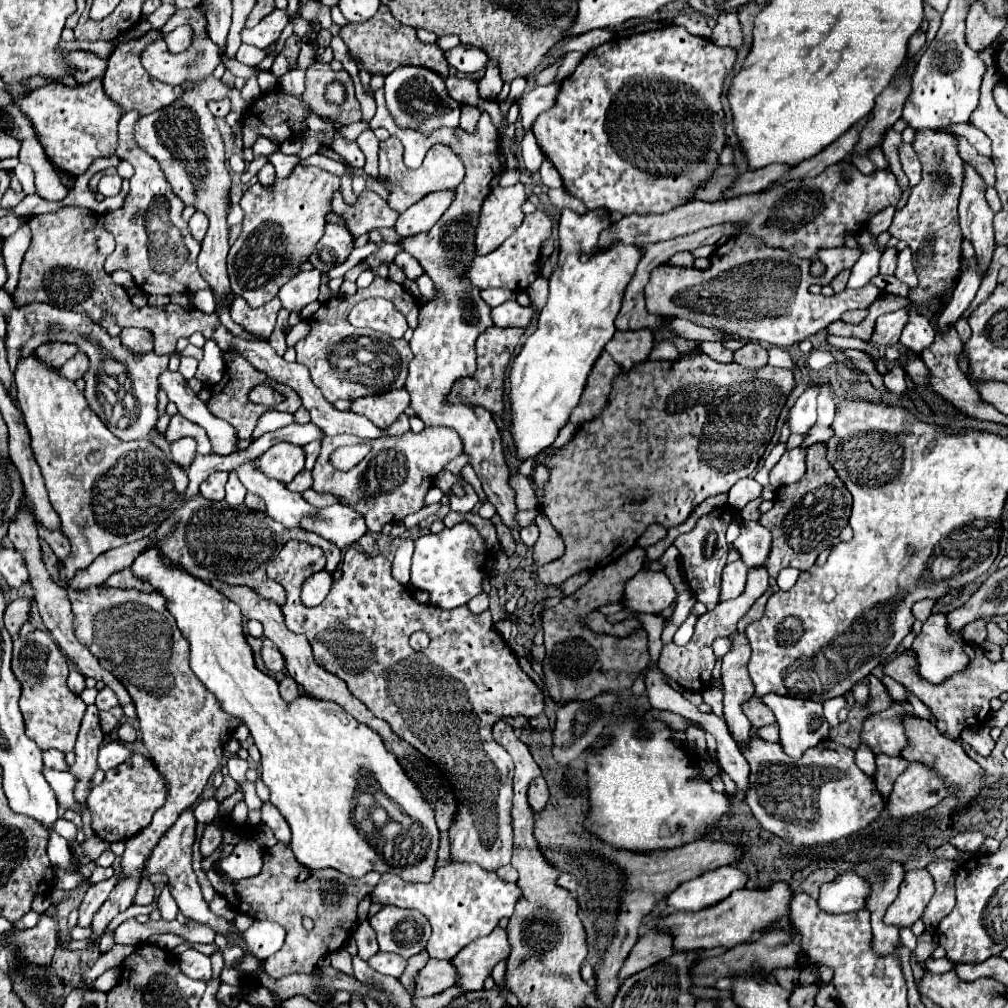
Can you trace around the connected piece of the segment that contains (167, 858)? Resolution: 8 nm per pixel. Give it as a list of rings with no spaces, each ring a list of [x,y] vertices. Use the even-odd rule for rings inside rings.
[[[185,810],[185,812],[179,816],[179,820],[171,826],[171,830],[167,830],[167,832],[161,836],[159,844],[151,850],[149,858],[145,860],[145,868],[143,868],[143,872],[141,872],[141,878],[149,878],[151,874],[157,874],[157,872],[167,874],[167,876],[169,876],[168,883],[169,886],[171,886],[171,894],[179,910],[181,910],[181,914],[183,914],[185,918],[189,918],[189,920],[195,920],[195,922],[199,922],[199,924],[203,924],[203,926],[209,926],[211,930],[215,930],[217,934],[221,934],[221,936],[227,938],[233,924],[231,924],[229,920],[221,918],[221,916],[215,916],[215,914],[209,910],[209,904],[203,900],[201,888],[199,888],[199,884],[197,884],[197,876],[195,876],[193,868],[191,868],[191,852],[193,852],[193,844],[195,844],[195,826],[197,826],[197,820],[195,820],[195,816],[193,816],[193,810]]]

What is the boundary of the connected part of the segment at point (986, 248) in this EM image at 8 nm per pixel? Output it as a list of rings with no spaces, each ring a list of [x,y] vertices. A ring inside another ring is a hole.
[[[965,164],[965,182],[959,198],[959,222],[965,238],[975,246],[975,258],[979,262],[979,272],[987,270],[995,250],[993,240],[993,210],[985,202],[985,182],[973,170],[971,164]]]

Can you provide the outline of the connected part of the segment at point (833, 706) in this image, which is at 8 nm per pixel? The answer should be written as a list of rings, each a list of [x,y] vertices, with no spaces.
[[[839,696],[839,698],[831,698],[831,700],[825,700],[823,702],[823,710],[825,710],[825,716],[827,716],[827,722],[829,726],[837,726],[839,720],[837,720],[837,712],[845,706],[845,698]]]

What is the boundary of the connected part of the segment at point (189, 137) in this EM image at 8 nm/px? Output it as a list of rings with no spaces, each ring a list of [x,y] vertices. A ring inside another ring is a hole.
[[[213,74],[205,76],[203,80],[187,80],[181,84],[183,94],[171,102],[169,106],[143,116],[135,126],[135,138],[143,150],[147,150],[159,164],[171,184],[173,192],[187,204],[203,210],[209,216],[209,230],[205,240],[201,242],[199,252],[199,274],[209,284],[211,292],[215,294],[217,306],[221,306],[229,294],[229,276],[225,258],[229,252],[229,188],[231,176],[225,166],[225,148],[221,142],[221,134],[215,124],[215,116],[207,108],[211,98],[226,98],[231,101],[232,111],[243,114],[247,110],[247,103],[241,97],[237,88],[225,86],[221,80],[213,78]]]

